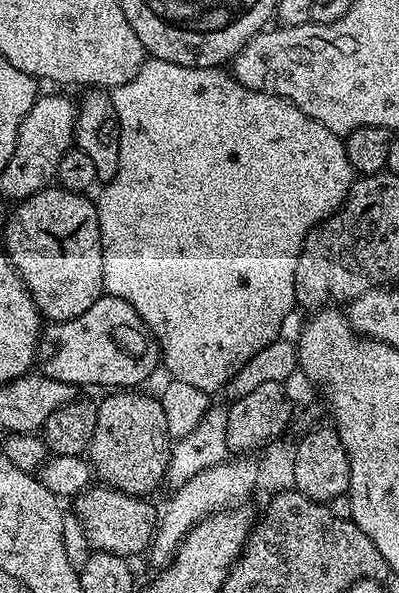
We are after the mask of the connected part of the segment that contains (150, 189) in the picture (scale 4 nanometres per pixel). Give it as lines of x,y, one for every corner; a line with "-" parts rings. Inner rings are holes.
150,58
139,69
139,73
135,73
135,77
131,77
131,81
127,81
123,85
112,88
111,98
115,105
115,113
119,117
119,125
121,126
121,136
119,137
119,169
115,173
115,177
111,182
104,184
100,189
101,196
96,196
95,202
97,205
97,216
99,217
99,229
101,230
101,248
103,249
103,285
108,294
119,297
123,301
127,301
127,305
131,305
131,309
135,309
135,313
139,313
139,317
145,322
145,326
153,334
157,341
159,351
159,359
170,371
172,378
179,382
187,382
190,385
195,385
196,389
201,389
208,393
214,393
226,386
231,377
235,377
235,373
239,373
239,369
243,369
243,365
247,365
247,361
251,361
251,357
255,357
255,353
259,353
259,349
267,349
267,345
271,345
282,334
281,326
285,323
285,318
289,315
289,310
295,307
297,303
297,290
295,289
295,265
297,258
301,252
301,246
305,243
305,238
309,236
309,230
322,223
324,219
328,219
341,208
341,204
349,195
355,182
355,172
351,161
347,157
347,149
342,136
335,134
331,129
327,129
327,125
319,125
319,121
315,121
311,117
307,117
307,113
303,113
295,105
291,105
285,99
280,99
279,96
270,93
269,91
253,91
249,87
245,87
238,80
233,78
228,70
221,67
184,67
183,65
175,65
168,63
162,59

